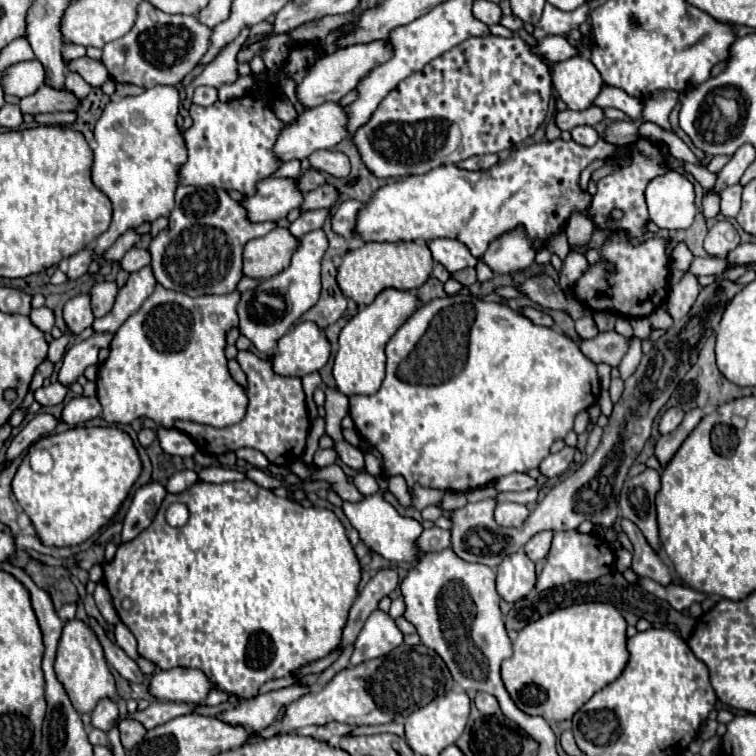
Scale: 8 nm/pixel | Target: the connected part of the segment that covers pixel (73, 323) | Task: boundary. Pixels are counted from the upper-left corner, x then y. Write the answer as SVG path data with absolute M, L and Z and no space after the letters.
M78 294L72 300L66 302L64 306L64 320L68 324L68 330L72 334L82 332L84 328L92 326L94 316L92 316L92 308L90 308L90 294Z

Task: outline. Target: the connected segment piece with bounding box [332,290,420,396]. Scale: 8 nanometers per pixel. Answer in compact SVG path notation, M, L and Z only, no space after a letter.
M384 290L372 304L358 310L356 316L348 320L348 324L340 332L338 352L334 358L332 376L336 380L338 390L344 396L356 396L356 394L374 394L386 372L386 342L392 338L392 334L408 320L412 312L420 306L414 292L400 292L400 290Z

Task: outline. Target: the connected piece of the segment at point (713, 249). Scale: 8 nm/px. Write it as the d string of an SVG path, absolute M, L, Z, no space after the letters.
M728 220L716 222L704 238L704 250L710 256L726 256L738 244L740 244L740 234Z

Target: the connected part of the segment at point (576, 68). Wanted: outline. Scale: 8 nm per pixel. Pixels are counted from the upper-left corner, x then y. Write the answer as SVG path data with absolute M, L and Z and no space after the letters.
M572 56L554 64L552 84L570 110L586 110L602 90L602 76L584 56Z

